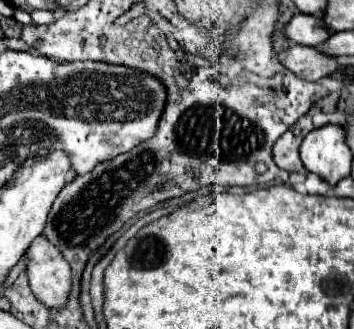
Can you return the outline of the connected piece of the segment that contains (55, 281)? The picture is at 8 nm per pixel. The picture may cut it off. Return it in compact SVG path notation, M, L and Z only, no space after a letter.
M37 236L25 260L35 298L49 310L63 310L71 294L71 266L63 254L43 236Z

